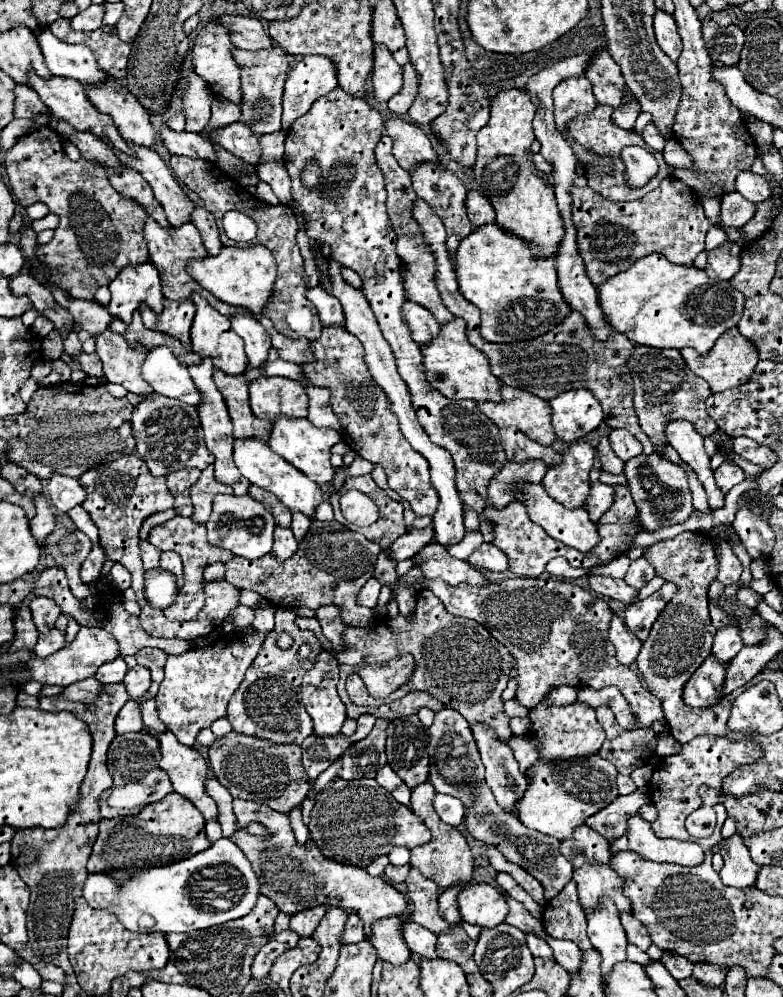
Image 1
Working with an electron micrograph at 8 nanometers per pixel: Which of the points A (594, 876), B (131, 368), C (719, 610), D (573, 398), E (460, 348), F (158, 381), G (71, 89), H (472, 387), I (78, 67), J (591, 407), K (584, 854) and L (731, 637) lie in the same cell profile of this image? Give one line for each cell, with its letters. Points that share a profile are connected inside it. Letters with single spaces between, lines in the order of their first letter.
A
B
C
D J
E H
F
G
I
K
L

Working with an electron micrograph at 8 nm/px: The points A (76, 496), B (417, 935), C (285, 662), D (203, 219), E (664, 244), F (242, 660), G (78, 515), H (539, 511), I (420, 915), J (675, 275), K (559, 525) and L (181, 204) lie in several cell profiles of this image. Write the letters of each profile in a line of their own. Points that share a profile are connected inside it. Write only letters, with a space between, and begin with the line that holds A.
A
B
C
D
E
F
G
H K
I
J
L

